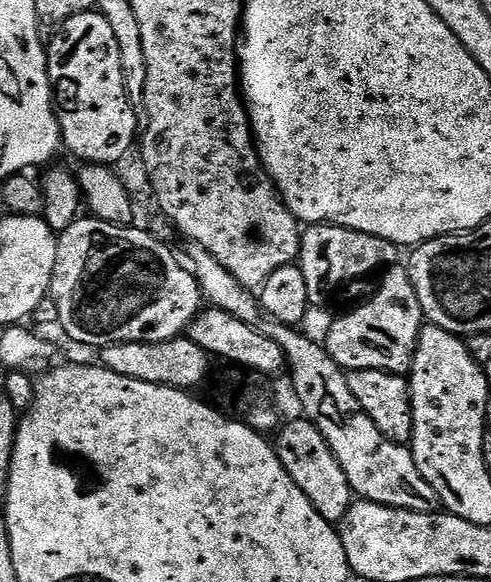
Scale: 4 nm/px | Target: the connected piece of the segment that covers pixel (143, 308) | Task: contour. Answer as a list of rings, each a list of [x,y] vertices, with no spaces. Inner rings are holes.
[[[82,215],[77,220],[74,220],[58,237],[58,254],[56,255],[54,277],[51,280],[49,296],[52,299],[54,297],[54,309],[58,312],[54,312],[56,319],[64,325],[64,329],[78,343],[105,347],[116,343],[164,343],[165,341],[173,341],[175,337],[181,337],[189,330],[194,318],[204,309],[204,298],[202,289],[198,286],[198,278],[185,264],[182,266],[178,262],[177,255],[164,242],[157,241],[152,234],[145,233],[142,229],[126,228],[130,227],[122,223],[102,221],[93,215]]]

